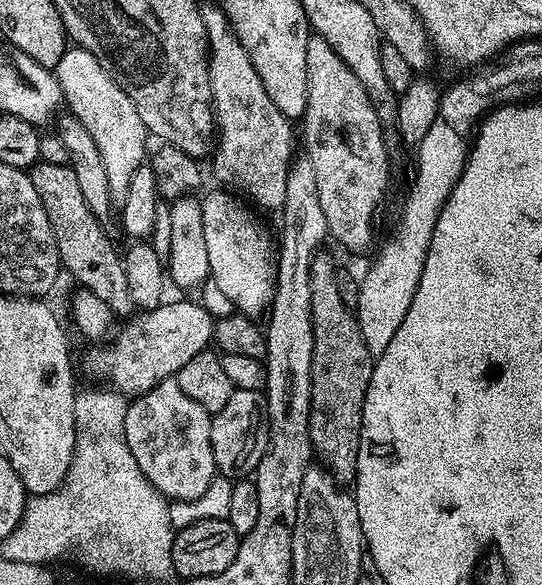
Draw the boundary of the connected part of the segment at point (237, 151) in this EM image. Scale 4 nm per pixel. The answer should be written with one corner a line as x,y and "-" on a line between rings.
227,27
218,29
213,36
211,33
206,53
214,128
218,133
214,144
217,152
211,153
212,172
224,183
221,185
237,193
264,192
260,200
262,207
283,209
288,173
294,163
293,121
286,119
278,106
270,102
270,94
266,94
266,86
262,86
262,78
258,78
258,70
254,70
247,50

